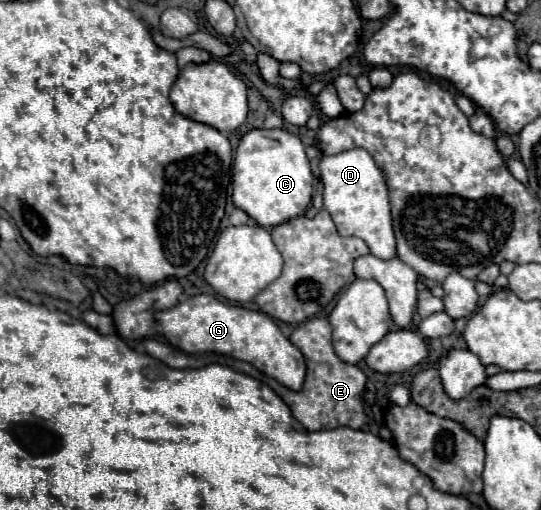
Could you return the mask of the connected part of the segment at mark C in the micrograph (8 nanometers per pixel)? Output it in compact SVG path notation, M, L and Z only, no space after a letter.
M251 130L237 146L233 162L233 204L245 210L259 226L273 228L303 216L311 204L313 172L303 142L287 130Z

